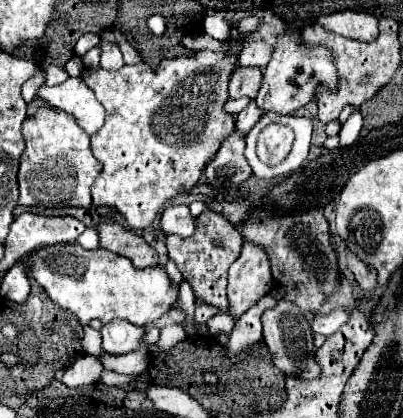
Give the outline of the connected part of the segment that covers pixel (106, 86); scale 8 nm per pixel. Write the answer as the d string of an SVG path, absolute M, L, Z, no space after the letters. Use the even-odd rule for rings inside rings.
M233 48L233 52L211 52L211 50L205 50L205 52L195 52L191 56L179 56L179 58L167 58L163 60L155 70L145 64L145 62L139 62L139 64L125 64L123 68L119 70L103 70L103 68L91 68L91 70L85 70L83 72L83 82L87 82L87 86L95 92L97 100L105 106L105 126L93 134L91 138L91 150L93 154L99 158L99 162L103 162L103 172L97 176L93 188L91 188L91 194L93 194L93 204L95 206L113 206L117 208L127 224L133 228L133 230L143 230L143 228L149 228L151 222L155 220L155 216L161 212L161 208L169 206L173 202L173 198L177 198L179 194L191 190L197 180L201 178L207 162L213 158L213 154L217 152L217 142L221 142L221 138L225 138L229 132L235 130L235 116L233 114L227 114L223 110L223 104L229 100L229 92L227 92L227 84L229 84L229 78L235 70L235 64L237 64L237 48Z

